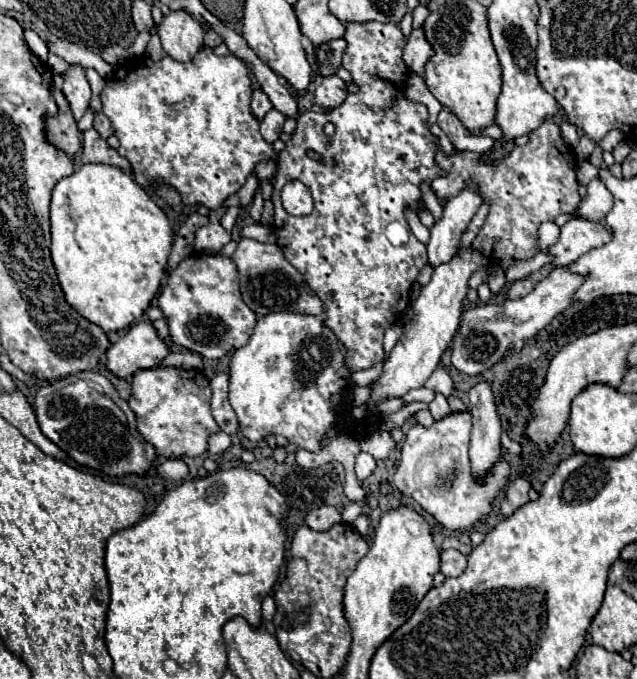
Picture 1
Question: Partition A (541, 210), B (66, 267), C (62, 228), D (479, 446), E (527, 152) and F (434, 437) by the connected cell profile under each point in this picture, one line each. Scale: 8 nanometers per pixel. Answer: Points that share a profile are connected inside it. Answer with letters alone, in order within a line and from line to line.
A E
B C
D
F

